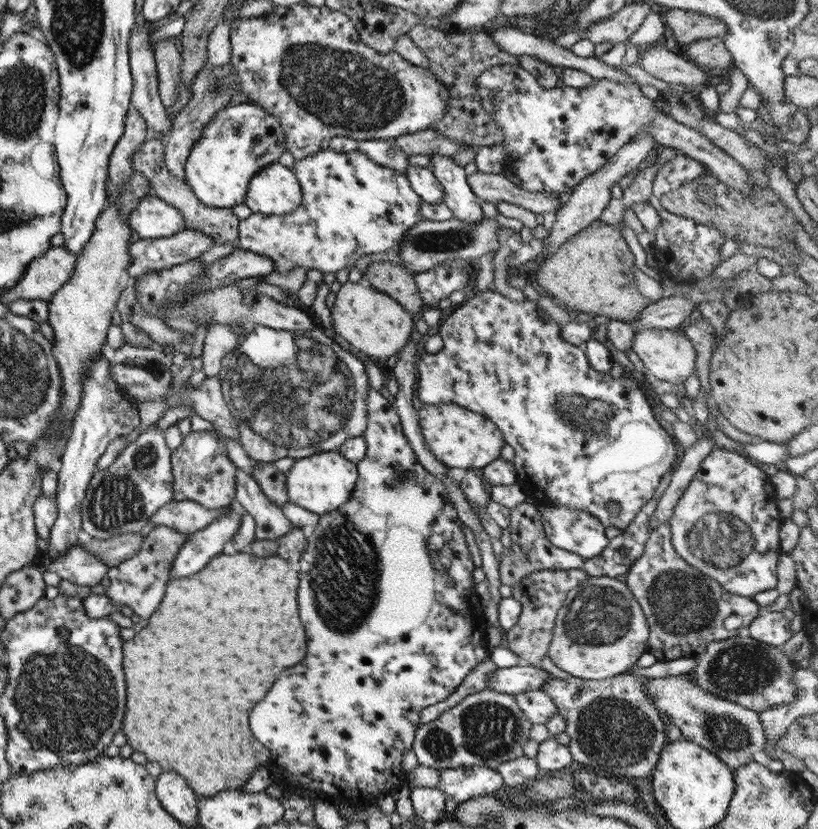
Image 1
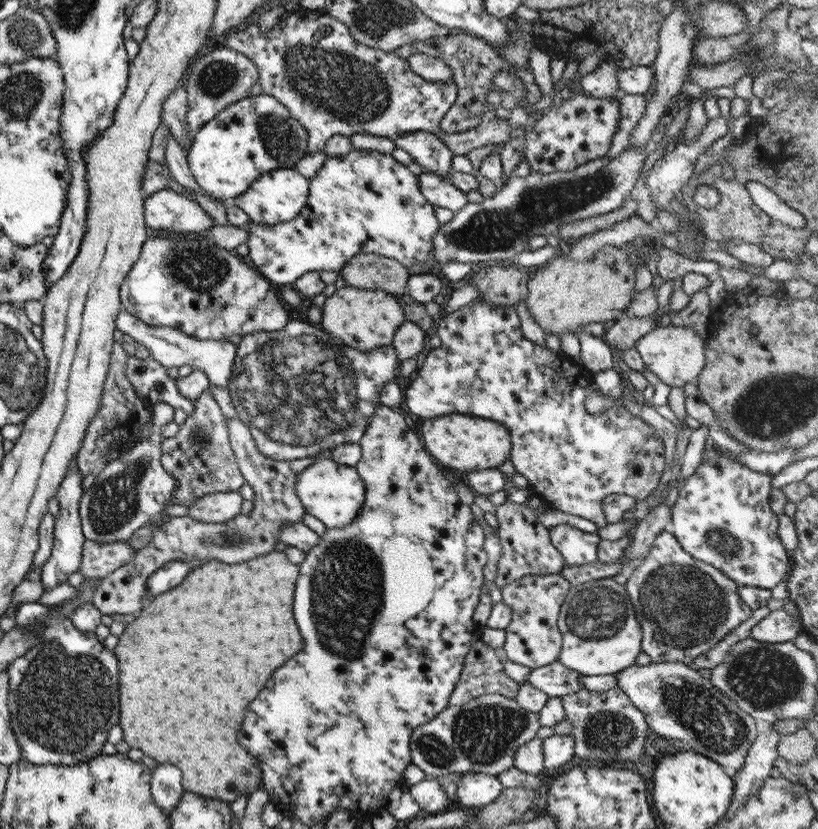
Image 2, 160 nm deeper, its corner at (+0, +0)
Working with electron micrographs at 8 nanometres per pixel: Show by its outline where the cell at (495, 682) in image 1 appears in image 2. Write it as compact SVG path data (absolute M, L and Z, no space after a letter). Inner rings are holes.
M554 661L531 669L523 679L523 684L529 684L531 687L543 692L548 699L560 698L582 689L581 677L582 675L579 673Z

